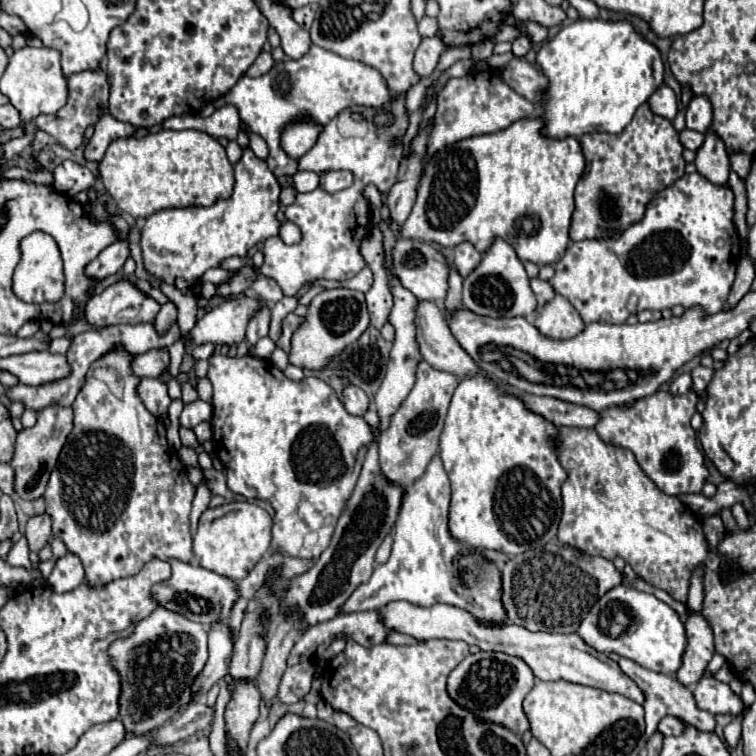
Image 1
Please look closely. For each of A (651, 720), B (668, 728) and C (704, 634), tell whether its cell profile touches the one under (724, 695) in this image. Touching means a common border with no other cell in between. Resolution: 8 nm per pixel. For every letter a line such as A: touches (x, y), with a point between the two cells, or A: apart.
A: touches (697, 705)
B: apart
C: touches (697, 681)

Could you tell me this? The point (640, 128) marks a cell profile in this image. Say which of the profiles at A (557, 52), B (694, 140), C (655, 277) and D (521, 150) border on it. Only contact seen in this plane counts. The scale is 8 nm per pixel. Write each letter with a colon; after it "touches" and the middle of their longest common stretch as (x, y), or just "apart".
A: touches (619, 131)
B: touches (679, 141)
C: touches (632, 222)
D: touches (584, 161)

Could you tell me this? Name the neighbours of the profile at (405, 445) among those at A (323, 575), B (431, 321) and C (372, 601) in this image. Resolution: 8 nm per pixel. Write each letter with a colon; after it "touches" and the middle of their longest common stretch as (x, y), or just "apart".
A: touches (381, 467)
B: touches (439, 369)
C: touches (424, 472)

